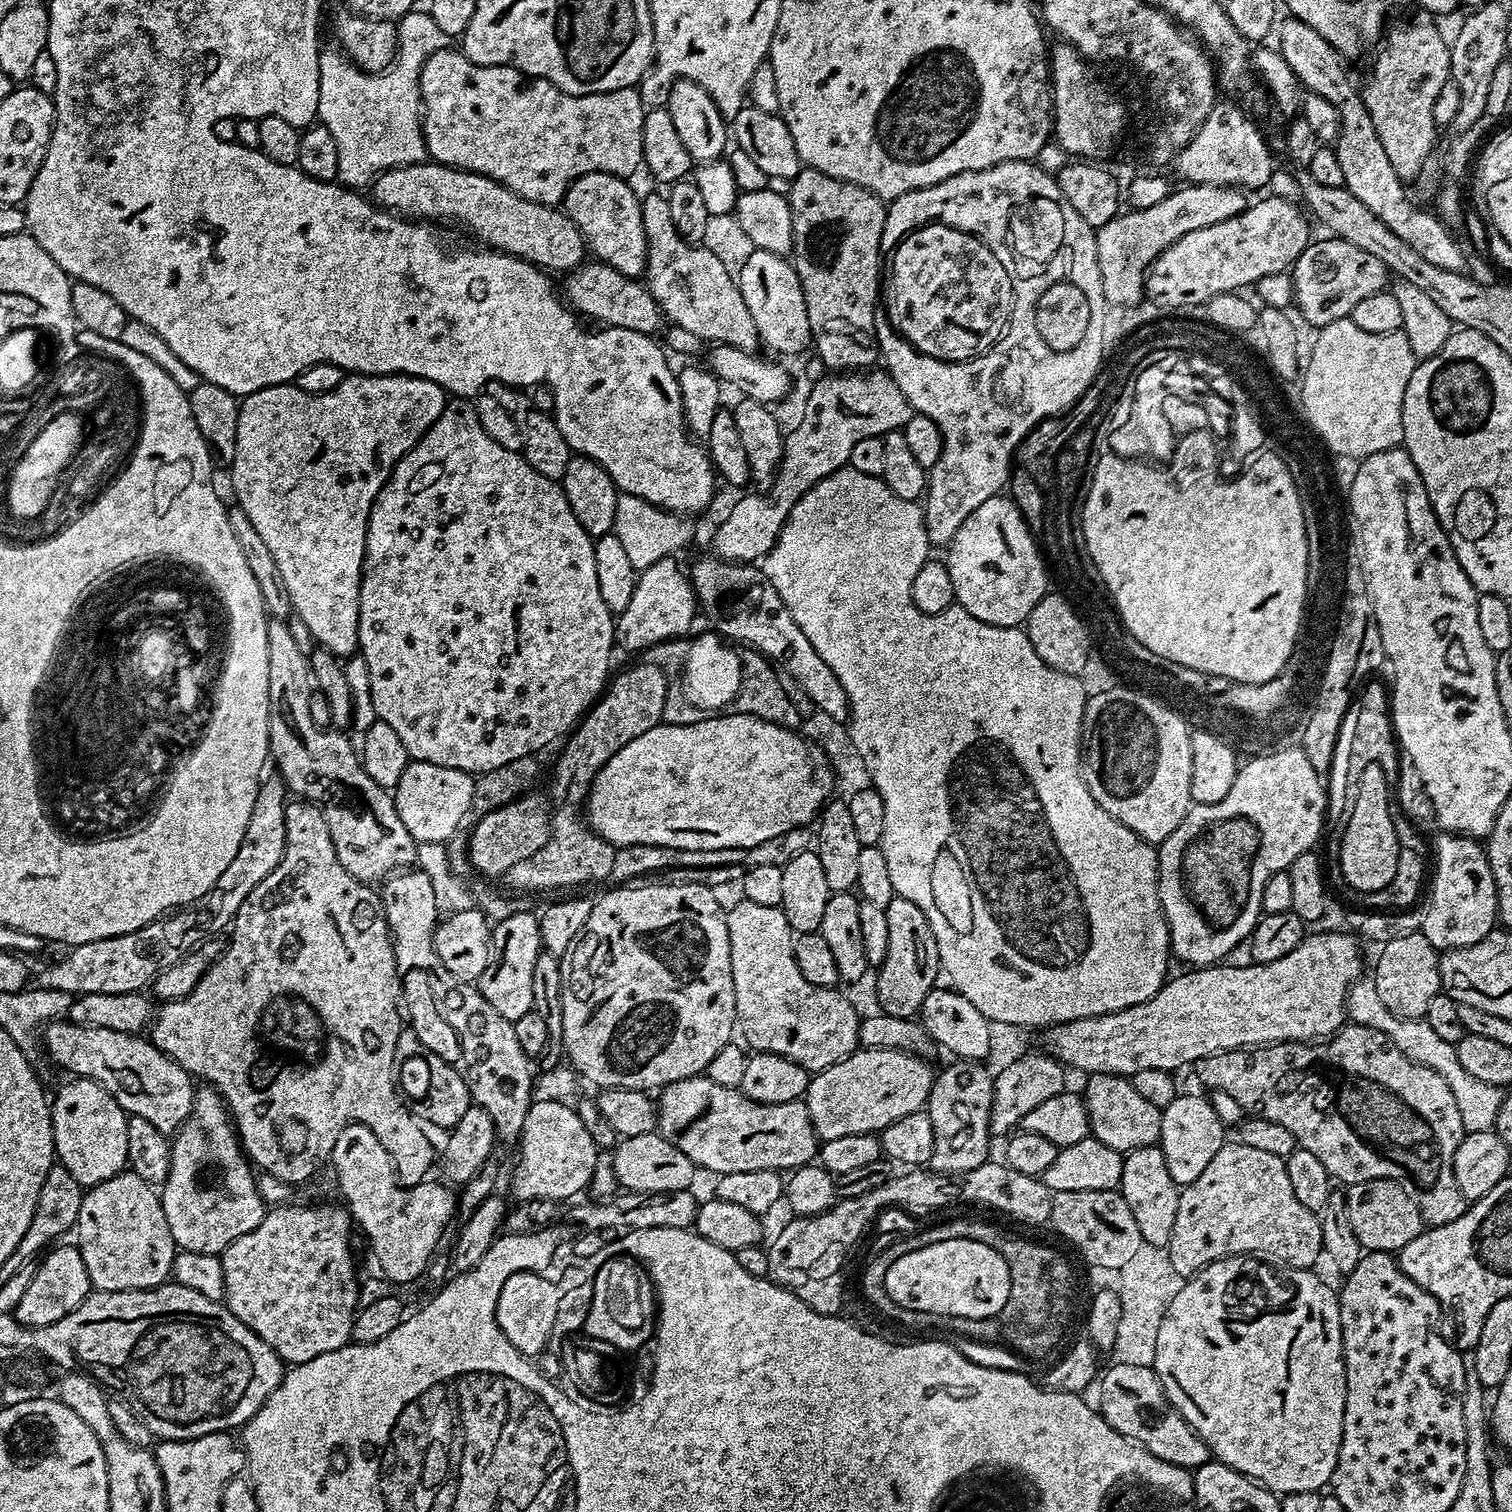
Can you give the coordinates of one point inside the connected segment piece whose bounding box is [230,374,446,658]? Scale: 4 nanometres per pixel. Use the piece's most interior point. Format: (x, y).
(307, 469)

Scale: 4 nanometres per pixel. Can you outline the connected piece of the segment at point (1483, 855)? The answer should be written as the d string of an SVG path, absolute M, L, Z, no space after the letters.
M1440 834L1436 844L1434 840L1434 856L1435 852L1436 873L1430 876L1428 905L1418 931L1437 950L1474 946L1474 942L1482 942L1498 924L1496 883L1485 845L1471 836Z

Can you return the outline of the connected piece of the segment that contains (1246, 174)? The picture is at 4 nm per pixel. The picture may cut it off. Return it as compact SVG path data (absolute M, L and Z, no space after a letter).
M1224 102L1215 104L1210 114L1206 116L1206 122L1196 131L1194 138L1176 155L1174 161L1176 172L1184 179L1181 181L1188 184L1213 184L1214 186L1226 186L1241 190L1249 190L1248 188L1267 189L1274 169L1272 152L1268 149L1268 144L1264 141L1259 126L1239 108L1241 105L1236 102L1228 103L1232 104L1224 104Z

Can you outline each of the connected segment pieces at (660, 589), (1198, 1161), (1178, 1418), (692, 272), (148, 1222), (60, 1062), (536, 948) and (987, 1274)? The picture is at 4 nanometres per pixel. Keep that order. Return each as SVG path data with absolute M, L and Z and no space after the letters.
M665 558L654 562L637 575L634 594L626 610L622 610L615 617L615 643L620 644L628 652L643 653L655 644L662 644L665 640L683 637L689 631L696 612L698 616L698 601L696 591L692 589L692 581L675 564L675 559Z
M1178 1094L1170 1106L1166 1106L1160 1113L1162 1126L1158 1147L1166 1158L1166 1170L1170 1170L1170 1178L1178 1185L1194 1182L1202 1170L1206 1170L1210 1158L1218 1154L1218 1150L1226 1142L1226 1125L1214 1114L1214 1106L1207 1095L1184 1096Z
M1113 1363L1111 1367L1098 1380L1098 1411L1111 1428L1118 1430L1118 1434L1122 1434L1124 1439L1132 1440L1150 1450L1154 1458L1162 1458L1162 1462L1170 1462L1174 1466L1195 1470L1213 1459L1212 1450L1206 1446L1206 1442L1198 1438L1198 1434L1166 1398L1162 1382L1156 1377L1152 1367L1122 1366L1118 1363Z
M663 195L644 196L642 200L642 226L648 239L648 267L646 269L646 287L650 294L660 303L661 313L670 318L673 325L690 330L704 342L729 344L747 352L756 352L760 335L754 326L754 317L740 293L737 281L726 272L717 255L703 246L687 244L678 234L674 222L670 218L670 206Z
M130 1170L119 1172L114 1178L85 1191L82 1210L78 1210L76 1219L75 1236L75 1247L80 1249L93 1289L101 1292L129 1292L139 1288L157 1288L171 1277L172 1263L178 1249L170 1234L162 1202L157 1189Z
M67 1018L52 1021L43 1029L42 1048L60 1068L69 1068L72 1074L85 1080L103 1084L108 1093L116 1099L125 1112L146 1118L150 1126L159 1132L175 1134L192 1114L194 1080L188 1071L178 1066L165 1052L159 1052L151 1039L131 1032L119 1032L109 1028L94 1028L87 1024L73 1024Z
M532 912L516 913L494 924L490 958L486 962L486 970L482 970L478 987L486 1002L490 1002L502 1018L514 1022L522 1018L522 1014L533 1011L530 981L534 975L534 962L538 962L541 950L540 921Z
M952 1240L935 1242L920 1250L905 1254L894 1262L885 1276L886 1292L890 1298L908 1311L926 1311L927 1314L956 1315L958 1318L978 1319L988 1322L992 1316L999 1317L1000 1311L1010 1298L1010 1270L1002 1254L982 1242Z

